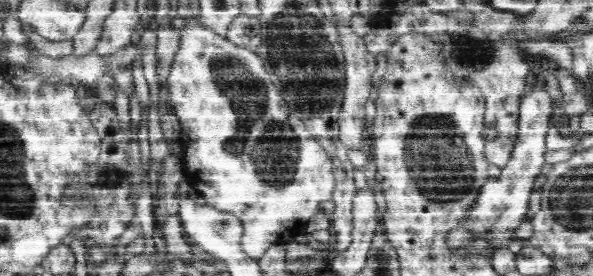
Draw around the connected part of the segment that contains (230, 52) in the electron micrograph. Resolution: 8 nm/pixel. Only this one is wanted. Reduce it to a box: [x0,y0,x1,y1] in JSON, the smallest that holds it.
[167,16,336,258]

